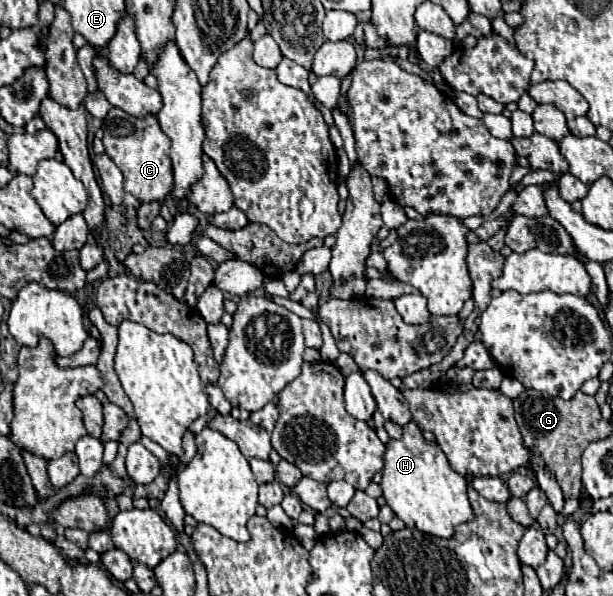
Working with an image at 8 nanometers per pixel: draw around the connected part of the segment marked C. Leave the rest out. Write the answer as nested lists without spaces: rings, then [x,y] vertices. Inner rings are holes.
[[[113,108],[103,120],[105,154],[117,164],[125,176],[125,192],[133,194],[139,202],[163,202],[173,188],[173,168],[169,158],[171,140],[161,130],[155,116],[135,118],[119,108]]]

